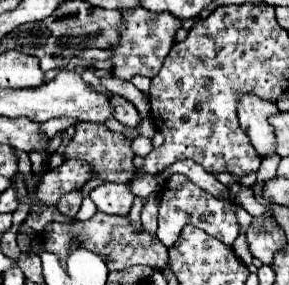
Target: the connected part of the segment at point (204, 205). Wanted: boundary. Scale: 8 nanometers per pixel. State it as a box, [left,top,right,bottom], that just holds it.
[157,175,239,247]

